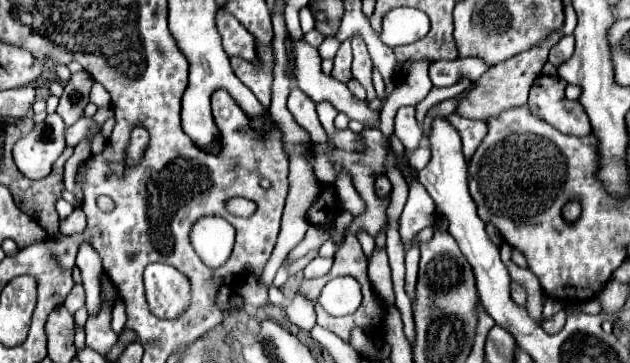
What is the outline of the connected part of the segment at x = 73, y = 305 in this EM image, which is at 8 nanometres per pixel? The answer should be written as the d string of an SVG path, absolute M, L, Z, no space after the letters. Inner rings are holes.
M77 280L77 284L75 284L75 288L73 288L73 292L67 296L67 300L65 300L65 308L71 312L71 314L75 314L79 308L83 308L85 306L85 290L83 290L83 286L81 286L81 282Z

